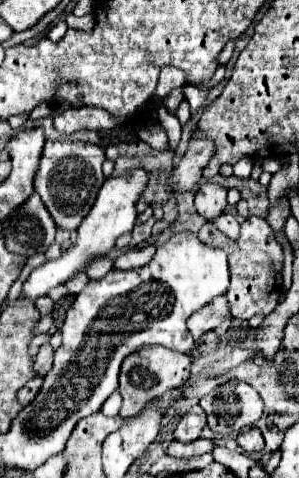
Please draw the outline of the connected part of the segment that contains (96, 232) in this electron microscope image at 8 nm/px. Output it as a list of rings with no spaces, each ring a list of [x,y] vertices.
[[[136,168],[132,174],[124,174],[118,178],[108,178],[104,182],[104,186],[100,188],[92,210],[78,226],[76,242],[68,250],[64,250],[60,258],[46,260],[42,266],[34,268],[30,272],[30,276],[26,278],[26,282],[22,284],[22,296],[30,302],[36,302],[40,296],[48,296],[48,292],[52,288],[66,284],[74,274],[82,272],[88,262],[106,256],[114,248],[114,242],[118,240],[118,236],[132,232],[136,216],[138,216],[136,214],[136,200],[140,196],[140,192],[144,190],[146,180],[148,180],[148,174],[144,168]]]

